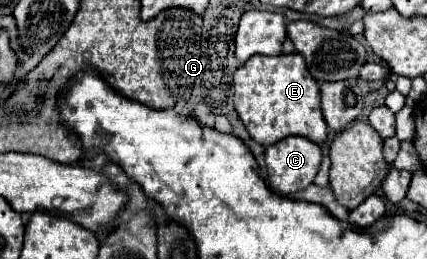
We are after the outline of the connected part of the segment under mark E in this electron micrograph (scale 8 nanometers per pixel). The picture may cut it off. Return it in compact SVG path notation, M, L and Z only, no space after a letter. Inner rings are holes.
M253 55L233 75L235 109L251 135L261 145L273 145L285 137L299 135L321 145L327 141L329 129L321 113L321 93L317 81L311 77L303 55L261 57Z

